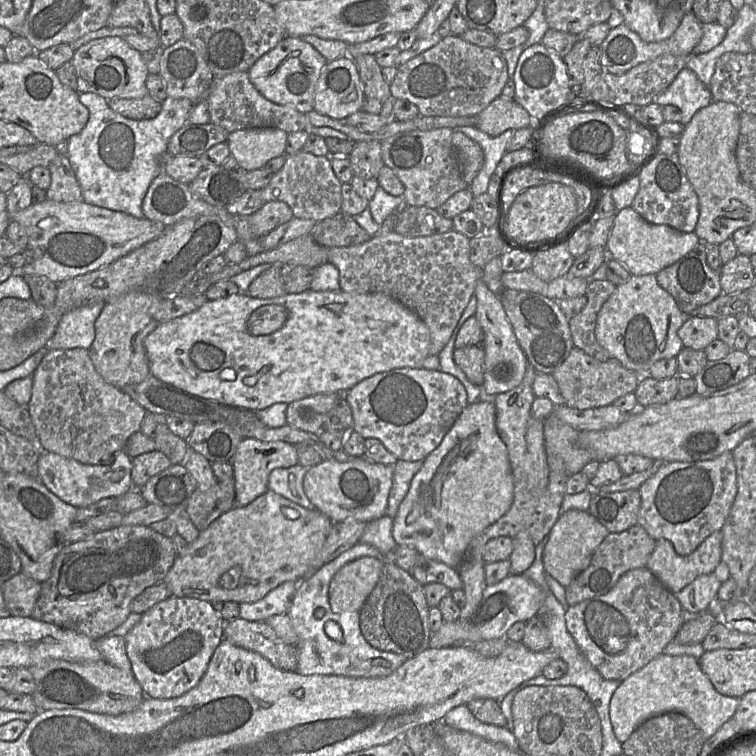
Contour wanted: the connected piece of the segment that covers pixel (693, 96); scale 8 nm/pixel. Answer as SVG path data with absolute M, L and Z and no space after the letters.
M688 67L683 68L670 86L655 99L660 106L673 105L682 113L680 124L687 125L695 113L713 102L709 88Z

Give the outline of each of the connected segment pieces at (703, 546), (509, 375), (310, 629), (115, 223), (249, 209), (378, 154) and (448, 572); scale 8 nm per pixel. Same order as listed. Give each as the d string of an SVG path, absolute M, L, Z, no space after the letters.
M721 530L709 535L687 556L678 555L669 540L658 539L646 568L674 594L699 576L713 573L721 562L721 556Z
M481 280L476 284L474 295L477 299L477 308L474 316L478 319L484 333L484 380L481 387L485 393L497 395L514 389L522 382L528 366L528 360L518 343L500 297L494 294Z
M358 542L309 577L299 581L286 612L299 638L297 673L381 678L392 674L408 660L400 654L378 650L366 641L360 630L360 611L336 614L331 610L328 590L333 576L346 563L363 556L382 561L383 554L372 545Z
M45 199L11 214L11 220L22 225L28 235L28 262L22 268L14 268L13 275L42 275L56 284L109 265L157 238L166 228L145 217L136 218L84 200L64 203Z
M299 151L286 156L283 167L274 174L266 187L246 191L225 208L233 215L249 216L267 202L278 200L290 206L294 217L320 222L340 212L342 204L341 186L342 183L333 171L331 156L316 156Z
M357 141L348 156L354 175L361 178L377 178L384 166L381 141Z
M418 554L415 565L409 572L422 585L428 583L441 583L450 590L462 589L463 582L457 569L445 563L429 559Z

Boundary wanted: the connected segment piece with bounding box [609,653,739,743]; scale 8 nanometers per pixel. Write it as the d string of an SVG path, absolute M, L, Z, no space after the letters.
M663 653L620 684L611 698L609 712L613 731L621 743L643 722L667 712L679 712L692 720L702 732L705 742L734 716L738 705L739 698L717 692L695 657Z

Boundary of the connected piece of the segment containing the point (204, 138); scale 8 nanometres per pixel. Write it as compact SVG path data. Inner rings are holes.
M212 122L186 123L168 142L169 156L199 157L212 146L226 142L229 132Z

